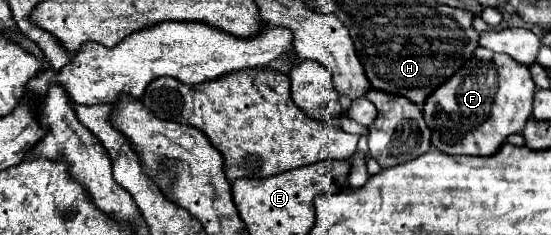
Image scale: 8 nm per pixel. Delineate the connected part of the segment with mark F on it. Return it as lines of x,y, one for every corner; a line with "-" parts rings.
477,58
469,60
461,70
455,72
441,88
437,88
423,104
423,116
429,124
433,136
431,146
445,154
469,154
469,156
491,156
499,150
501,144
505,144
507,136
521,134
533,108
533,94
535,84
531,80
529,66
515,62
513,58
507,58
507,62
497,68
493,62
479,62

